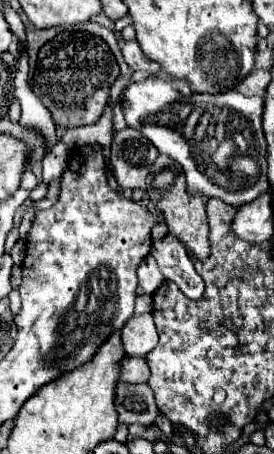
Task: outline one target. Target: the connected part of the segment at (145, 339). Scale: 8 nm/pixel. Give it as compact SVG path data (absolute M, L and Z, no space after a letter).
M152 314L132 316L122 328L122 342L126 356L146 356L158 344L158 332Z

